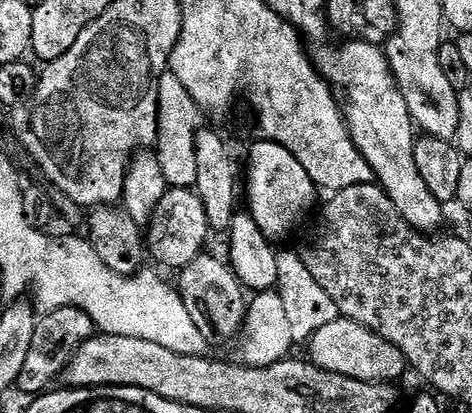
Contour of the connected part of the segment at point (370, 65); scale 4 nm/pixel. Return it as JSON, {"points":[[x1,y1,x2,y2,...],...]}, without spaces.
{"points":[[349,39,346,45,321,45,317,50,312,50,311,60,317,67,318,73,324,77,325,81,333,90,333,97,337,100,338,105,341,106,341,114,345,116,345,123,349,126,349,134,351,139,355,143,355,147,363,155,363,159,367,159,367,163,371,167,376,184,380,185,384,189,385,193,391,199,391,203,395,203,395,211,399,211,399,215,403,215,403,219,407,219,407,223,412,229,418,229,420,233,432,234,434,231,446,224,443,211,441,210,442,201,435,199,435,195,431,195,431,190,428,189,427,183,423,183,423,175,419,175,419,167,415,167,415,155,413,154,413,143,415,140,415,126,411,115,407,111,407,101,403,99,403,91,399,91,399,87,395,83,393,78,393,72,389,66,389,61,385,58,384,48,380,44,372,45,369,41,353,41,357,39]]}

